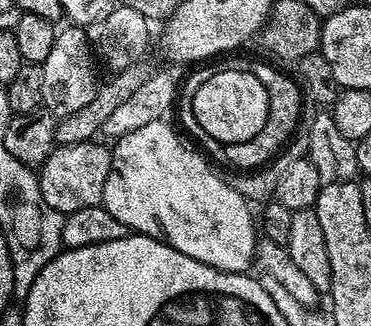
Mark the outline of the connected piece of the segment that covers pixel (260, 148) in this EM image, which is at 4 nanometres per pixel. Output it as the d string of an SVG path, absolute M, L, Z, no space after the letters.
M253 60L247 64L247 71L255 74L255 78L259 78L259 82L263 82L263 86L267 90L269 105L267 106L267 122L263 122L263 130L259 130L259 134L255 134L255 138L251 138L247 142L224 145L223 152L225 152L226 158L237 170L256 170L264 168L266 164L270 163L298 131L297 123L301 120L301 104L303 105L301 89L298 88L296 79L290 73L288 76L287 73L280 72L279 69L272 68L271 65L264 64L261 60Z

